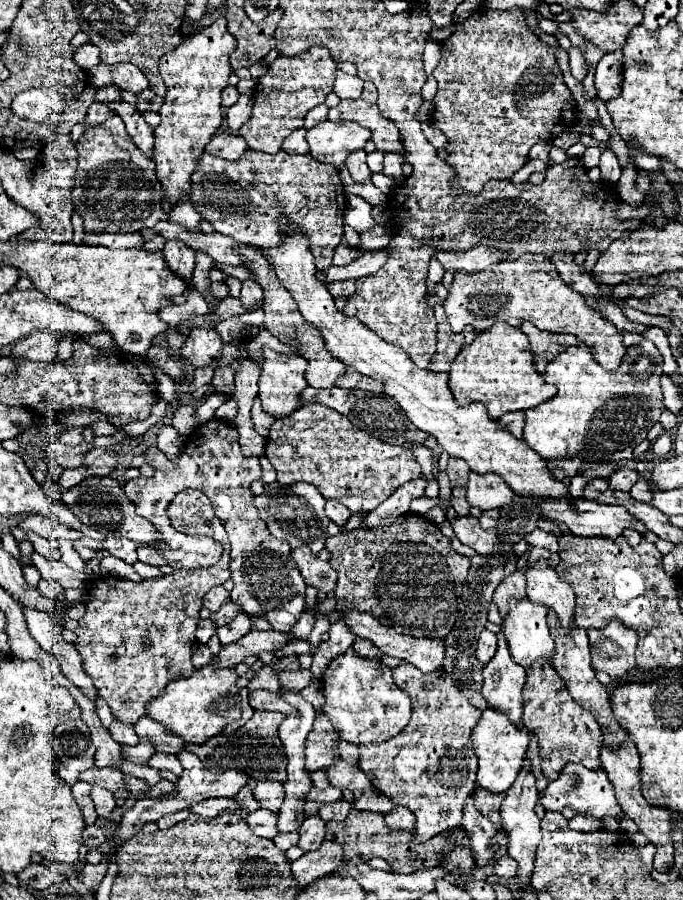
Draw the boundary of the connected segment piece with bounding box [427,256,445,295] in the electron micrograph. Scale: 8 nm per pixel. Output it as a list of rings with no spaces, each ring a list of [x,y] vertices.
[[[435,256],[430,260],[428,277],[427,277],[427,290],[430,295],[435,295],[434,286],[437,282],[441,282],[444,275],[444,268],[441,266]]]

